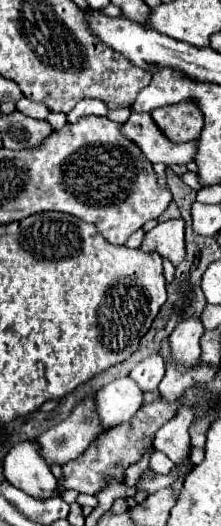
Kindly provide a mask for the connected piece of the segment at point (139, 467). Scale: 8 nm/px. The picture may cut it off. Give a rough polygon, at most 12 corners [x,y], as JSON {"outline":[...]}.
{"outline":[[153,444],[143,452],[139,463],[125,471],[125,484],[135,487],[141,473],[149,466],[149,456],[155,452]]}

